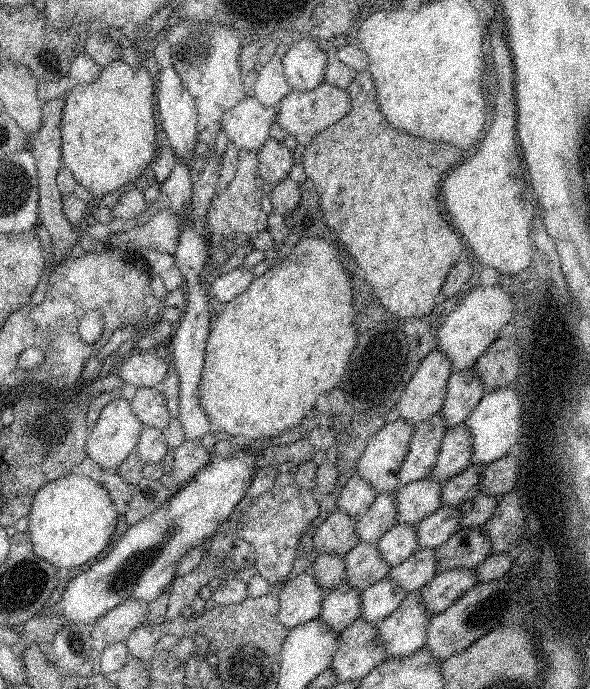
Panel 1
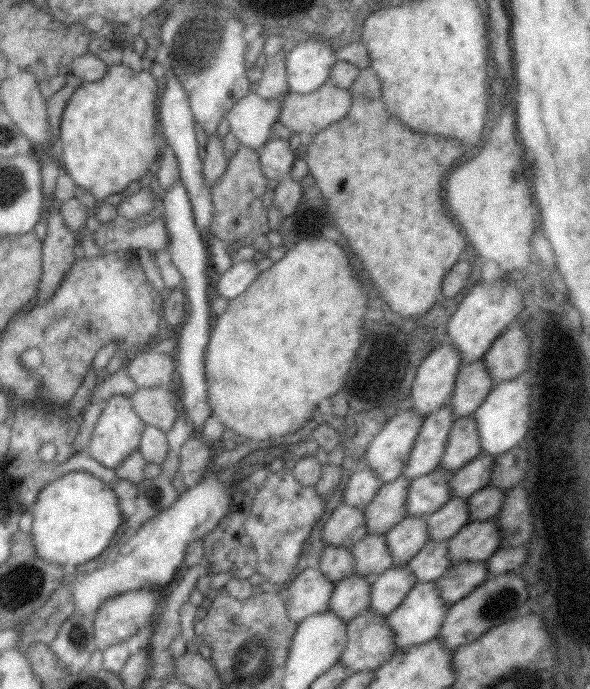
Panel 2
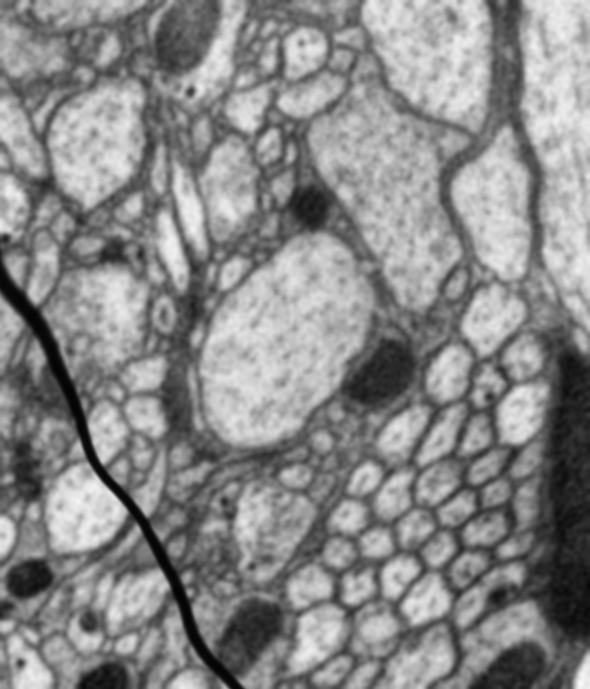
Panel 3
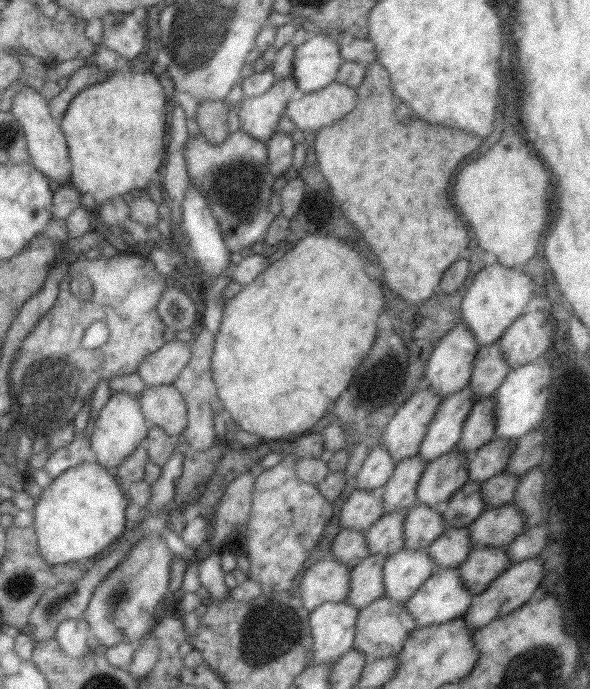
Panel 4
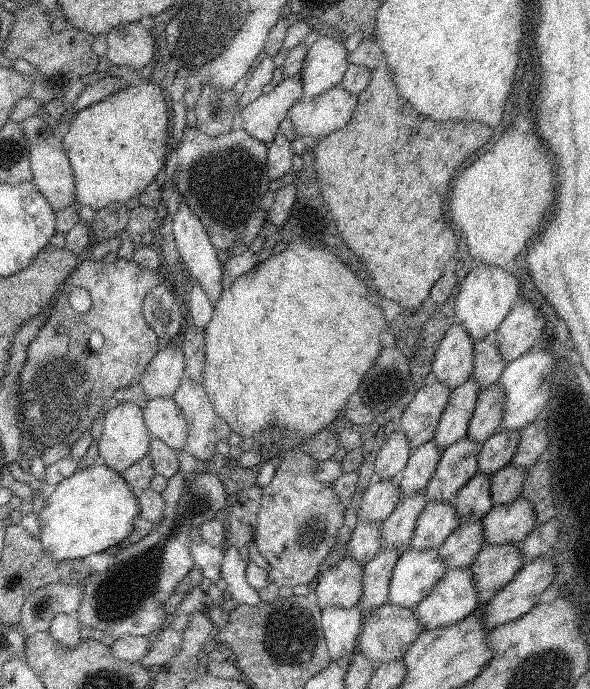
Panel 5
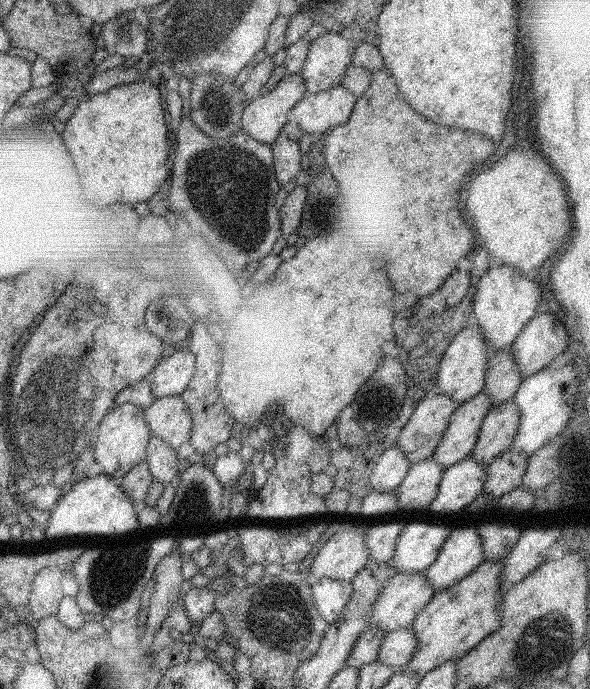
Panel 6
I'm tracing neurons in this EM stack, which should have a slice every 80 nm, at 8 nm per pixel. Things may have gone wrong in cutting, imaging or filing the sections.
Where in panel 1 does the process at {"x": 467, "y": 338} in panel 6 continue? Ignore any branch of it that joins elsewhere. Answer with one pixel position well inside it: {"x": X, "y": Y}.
{"x": 422, "y": 398}

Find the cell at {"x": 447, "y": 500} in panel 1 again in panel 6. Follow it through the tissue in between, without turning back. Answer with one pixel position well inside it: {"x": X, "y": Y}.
{"x": 509, "y": 469}

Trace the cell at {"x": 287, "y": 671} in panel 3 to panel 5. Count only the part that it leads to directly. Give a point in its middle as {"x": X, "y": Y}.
{"x": 340, "y": 628}

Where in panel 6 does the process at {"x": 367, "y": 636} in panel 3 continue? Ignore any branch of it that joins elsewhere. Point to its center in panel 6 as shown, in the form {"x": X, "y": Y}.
{"x": 405, "y": 597}

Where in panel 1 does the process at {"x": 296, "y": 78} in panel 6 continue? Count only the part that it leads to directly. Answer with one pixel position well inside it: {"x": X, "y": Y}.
{"x": 248, "y": 126}

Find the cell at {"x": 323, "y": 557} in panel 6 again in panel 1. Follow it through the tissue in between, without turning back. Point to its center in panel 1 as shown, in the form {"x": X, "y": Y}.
{"x": 300, "y": 601}

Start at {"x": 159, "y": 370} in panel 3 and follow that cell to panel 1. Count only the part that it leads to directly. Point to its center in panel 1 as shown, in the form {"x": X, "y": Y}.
{"x": 145, "y": 370}

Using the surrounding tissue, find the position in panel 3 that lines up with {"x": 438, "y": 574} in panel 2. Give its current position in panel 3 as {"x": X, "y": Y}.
{"x": 436, "y": 568}

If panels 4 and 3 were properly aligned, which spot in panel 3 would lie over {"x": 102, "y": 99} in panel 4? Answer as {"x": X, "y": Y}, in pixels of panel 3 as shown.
{"x": 86, "y": 108}

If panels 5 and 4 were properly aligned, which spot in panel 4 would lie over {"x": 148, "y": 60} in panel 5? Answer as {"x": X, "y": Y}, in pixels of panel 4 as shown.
{"x": 142, "y": 49}

